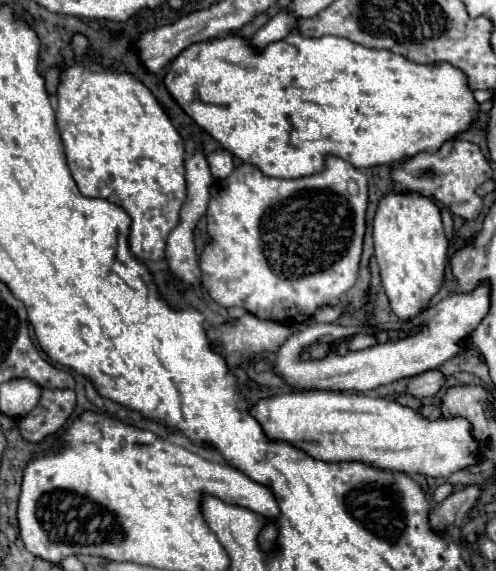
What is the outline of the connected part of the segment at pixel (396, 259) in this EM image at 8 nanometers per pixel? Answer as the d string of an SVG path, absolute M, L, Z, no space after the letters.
M418 193L386 195L378 205L372 228L374 255L390 307L398 319L412 319L428 307L446 277L448 241L442 229L440 209L432 199Z

